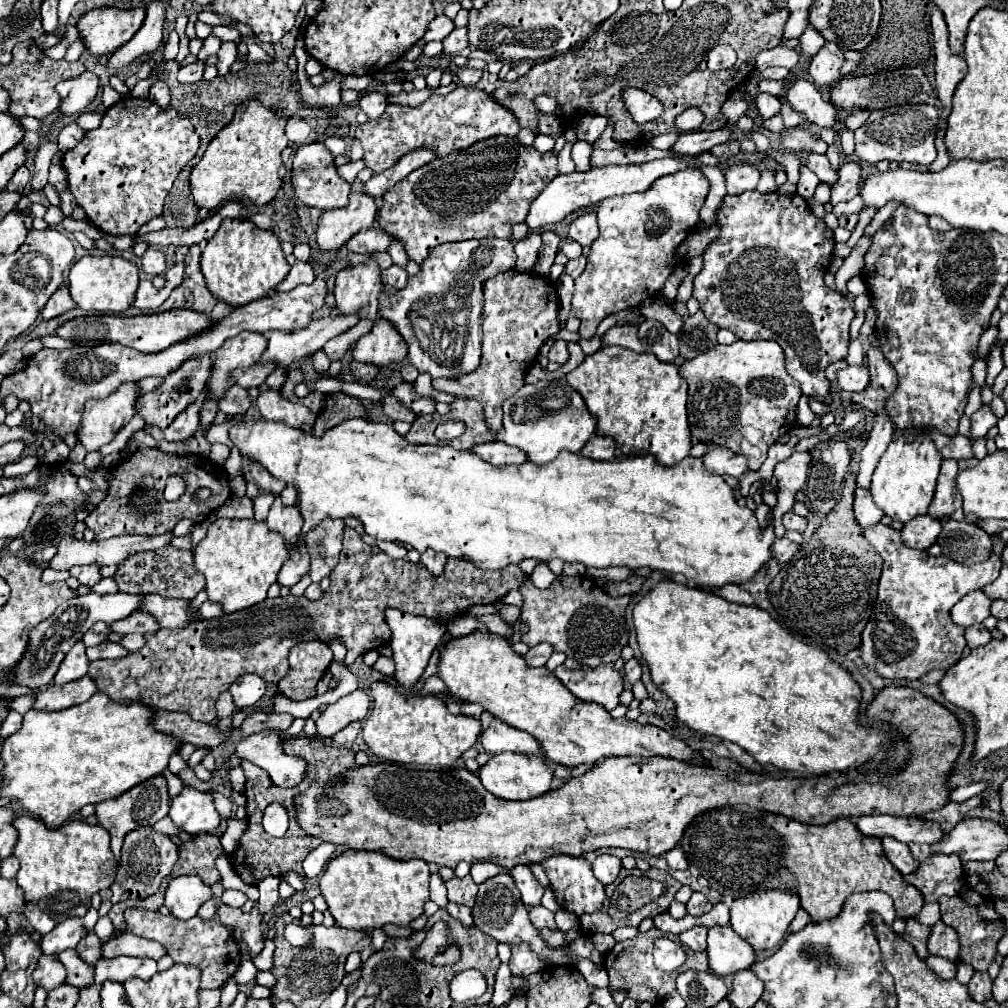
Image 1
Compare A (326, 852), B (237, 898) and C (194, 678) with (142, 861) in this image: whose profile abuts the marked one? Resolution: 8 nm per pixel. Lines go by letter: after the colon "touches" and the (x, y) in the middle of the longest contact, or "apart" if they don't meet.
A: apart
B: apart
C: apart

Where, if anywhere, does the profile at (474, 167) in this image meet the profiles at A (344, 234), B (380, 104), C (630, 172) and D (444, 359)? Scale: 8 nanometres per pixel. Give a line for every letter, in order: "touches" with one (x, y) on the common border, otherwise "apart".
A: touches (377, 213)
B: apart
C: touches (537, 195)
D: touches (464, 240)

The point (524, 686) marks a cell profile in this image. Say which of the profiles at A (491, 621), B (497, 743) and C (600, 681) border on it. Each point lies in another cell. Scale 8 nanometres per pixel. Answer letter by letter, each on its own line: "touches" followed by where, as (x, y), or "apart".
A: touches (498, 634)
B: touches (524, 731)
C: touches (576, 696)

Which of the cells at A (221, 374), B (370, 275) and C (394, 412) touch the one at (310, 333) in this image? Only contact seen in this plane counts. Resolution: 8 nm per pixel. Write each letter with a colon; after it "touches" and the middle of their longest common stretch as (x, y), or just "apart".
A: touches (265, 347)
B: touches (351, 313)
C: apart

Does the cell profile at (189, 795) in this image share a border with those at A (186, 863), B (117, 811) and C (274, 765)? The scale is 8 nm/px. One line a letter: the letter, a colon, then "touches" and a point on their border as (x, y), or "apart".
A: touches (203, 833)
B: touches (169, 807)
C: apart

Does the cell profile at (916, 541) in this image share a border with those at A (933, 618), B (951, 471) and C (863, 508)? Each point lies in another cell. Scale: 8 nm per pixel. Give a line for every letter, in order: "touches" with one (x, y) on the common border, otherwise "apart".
A: touches (910, 546)
B: touches (933, 516)
C: apart

